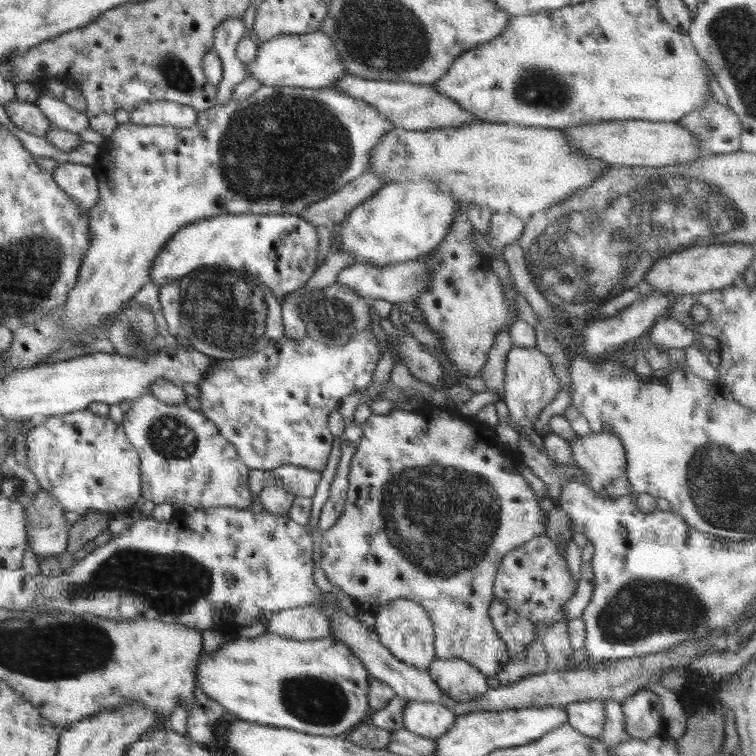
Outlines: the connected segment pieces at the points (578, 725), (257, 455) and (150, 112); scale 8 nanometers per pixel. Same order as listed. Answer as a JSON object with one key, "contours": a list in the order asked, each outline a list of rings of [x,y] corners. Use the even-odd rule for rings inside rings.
{"contours":[[[[584,700],[565,705],[567,723],[581,734],[600,737],[603,733],[606,713],[602,700]]],[[[374,326],[364,329],[364,331],[356,332],[356,335],[352,335],[352,338],[346,344],[342,344],[342,346],[328,347],[326,344],[317,342],[315,339],[311,339],[310,337],[303,339],[289,339],[288,337],[282,337],[275,340],[273,343],[270,343],[270,346],[266,346],[266,348],[262,348],[262,350],[254,352],[252,356],[222,359],[220,362],[212,364],[197,386],[199,388],[198,399],[200,400],[200,410],[201,413],[206,416],[206,419],[214,423],[218,428],[220,435],[225,437],[226,440],[229,440],[236,447],[239,459],[244,462],[248,468],[256,468],[256,470],[268,472],[273,468],[278,468],[285,464],[291,464],[307,468],[308,470],[322,472],[328,462],[328,455],[330,450],[332,450],[332,442],[334,442],[335,437],[330,433],[328,428],[328,416],[330,416],[331,412],[338,410],[339,403],[342,398],[352,394],[352,392],[356,392],[356,390],[363,390],[371,384],[371,381],[373,380],[373,372],[379,362],[379,358],[380,349],[378,349],[378,344],[376,344],[375,341]]],[[[156,101],[142,103],[129,112],[132,123],[142,125],[172,125],[191,127],[197,123],[199,113],[191,106],[176,102]]]]}

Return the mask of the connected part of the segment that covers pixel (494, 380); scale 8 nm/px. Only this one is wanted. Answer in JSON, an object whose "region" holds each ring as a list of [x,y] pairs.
{"region":[[[502,328],[502,332],[495,337],[486,363],[479,373],[484,380],[484,384],[490,392],[501,392],[500,398],[504,397],[504,379],[505,379],[505,365],[507,362],[508,352],[513,348],[508,328]]]}

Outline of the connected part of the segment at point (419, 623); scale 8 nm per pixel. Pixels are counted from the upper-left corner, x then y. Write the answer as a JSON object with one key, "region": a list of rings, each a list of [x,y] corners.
{"region":[[[399,598],[381,606],[375,614],[374,631],[378,640],[408,666],[427,670],[435,659],[435,632],[432,621],[424,607],[413,600]]]}

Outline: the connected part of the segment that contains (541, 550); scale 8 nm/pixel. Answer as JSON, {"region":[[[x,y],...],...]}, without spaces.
{"region":[[[542,534],[521,544],[504,556],[493,582],[496,599],[507,603],[520,616],[532,624],[543,620],[548,627],[558,621],[568,621],[563,614],[563,604],[574,594],[577,582],[572,579],[566,559],[557,552],[557,544]]]}

